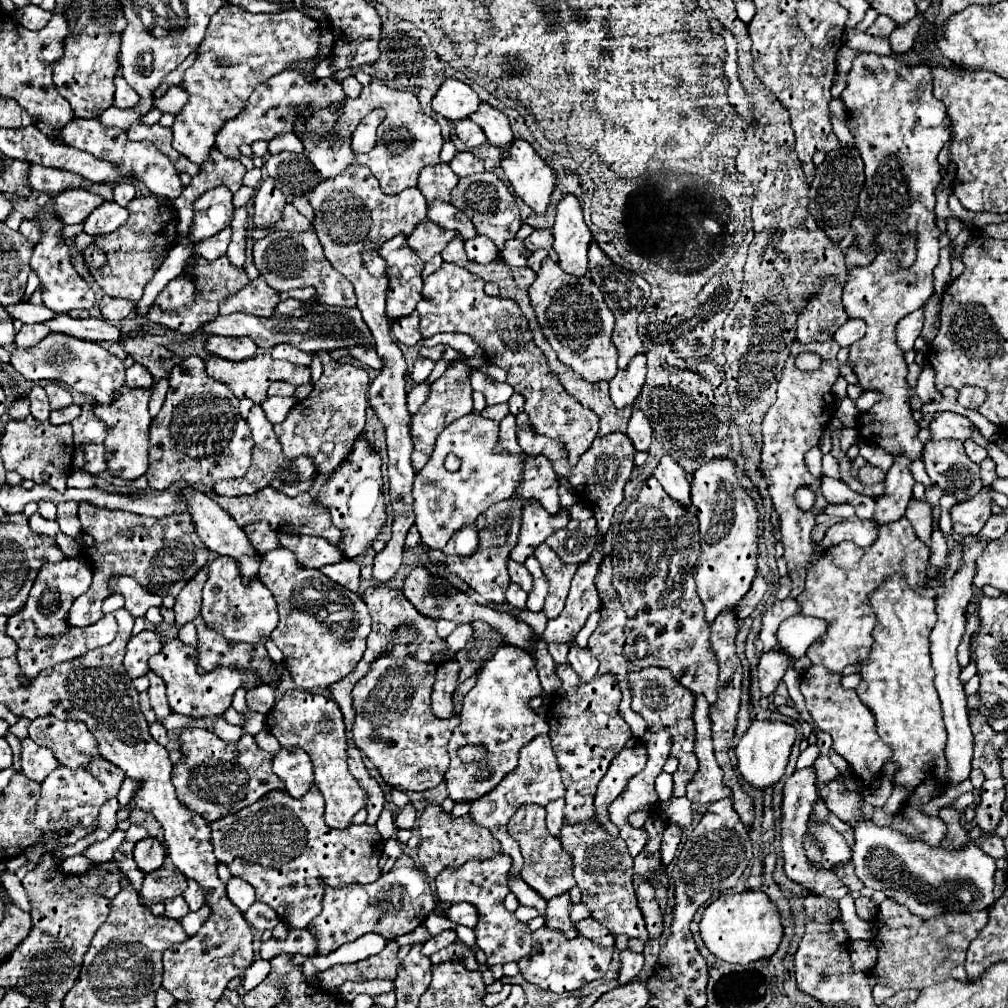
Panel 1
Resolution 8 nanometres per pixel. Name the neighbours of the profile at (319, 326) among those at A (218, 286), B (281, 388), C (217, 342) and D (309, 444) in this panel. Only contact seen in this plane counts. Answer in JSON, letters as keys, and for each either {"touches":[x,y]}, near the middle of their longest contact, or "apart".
{"A":{"touches":[211,321]},"B":"apart","C":{"touches":[240,335]},"D":{"touches":[354,361]}}

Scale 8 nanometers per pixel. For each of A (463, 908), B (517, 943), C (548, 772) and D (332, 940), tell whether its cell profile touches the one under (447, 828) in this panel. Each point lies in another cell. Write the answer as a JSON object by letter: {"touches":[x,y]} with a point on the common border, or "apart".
{"A":"apart","B":{"touches":[467,862]},"C":{"touches":[486,829]},"D":{"touches":[421,869]}}

